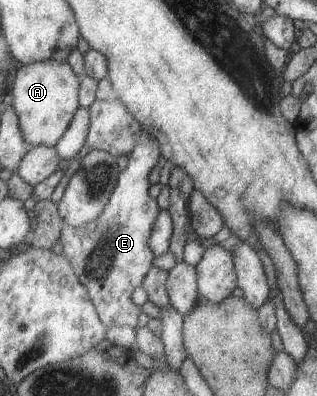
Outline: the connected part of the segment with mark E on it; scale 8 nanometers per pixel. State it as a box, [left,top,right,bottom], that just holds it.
[61,126,161,328]

